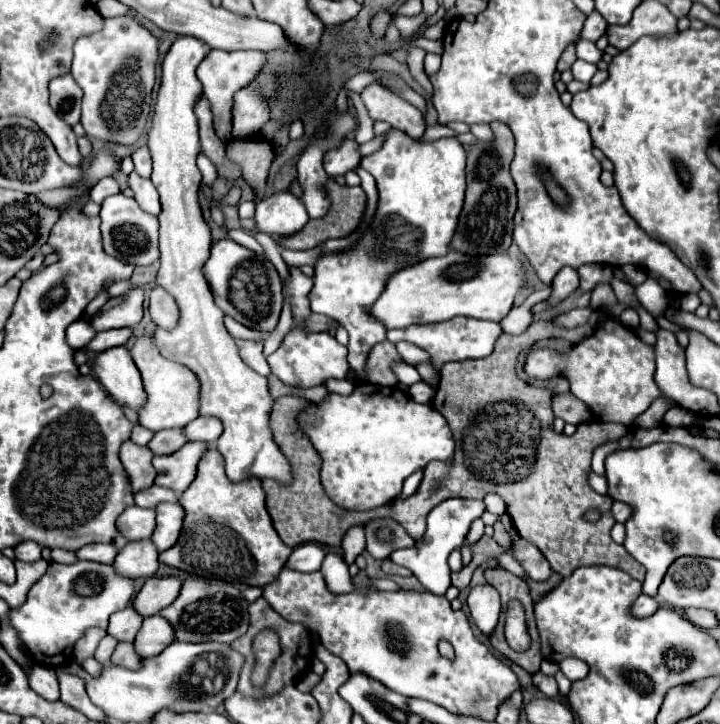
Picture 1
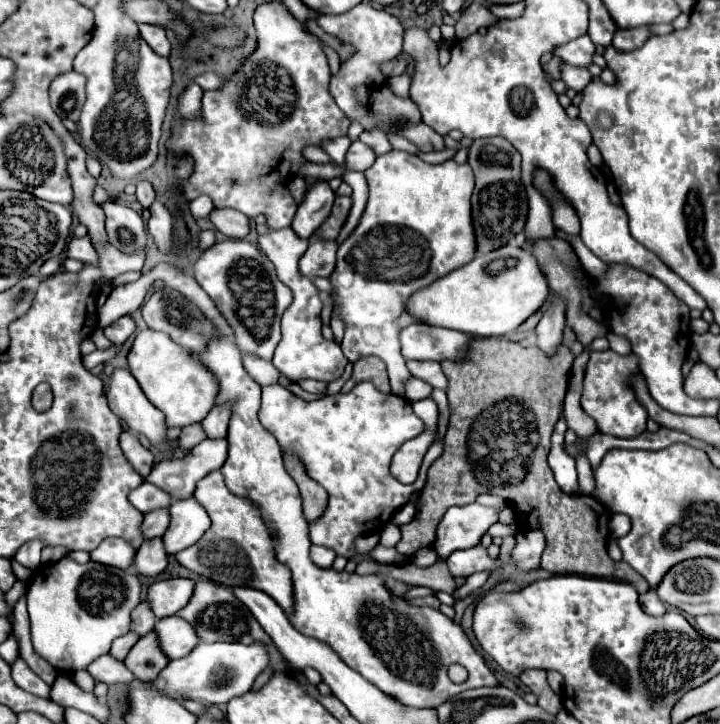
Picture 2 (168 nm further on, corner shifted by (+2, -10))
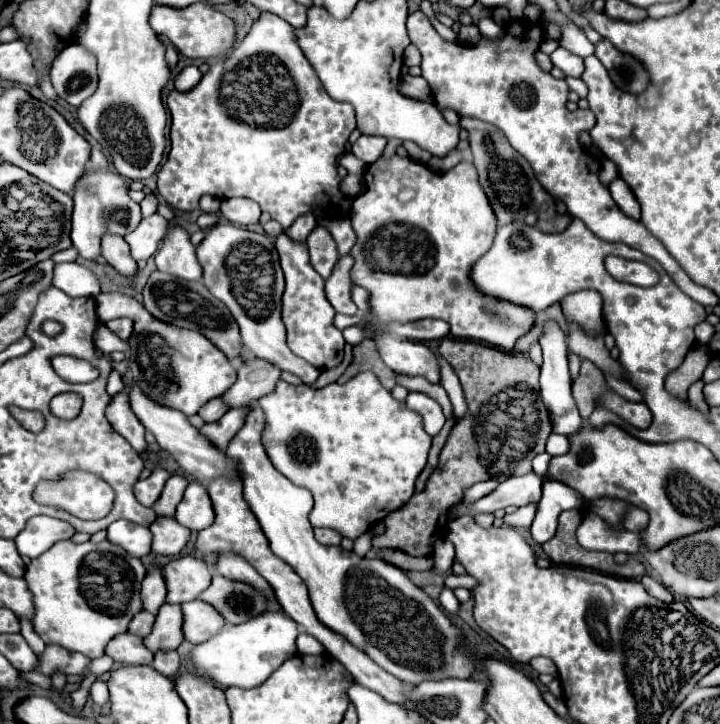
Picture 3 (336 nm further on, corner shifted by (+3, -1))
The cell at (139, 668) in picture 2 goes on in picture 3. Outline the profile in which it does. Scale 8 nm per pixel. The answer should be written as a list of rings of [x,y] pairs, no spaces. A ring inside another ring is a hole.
[[[162,604],[156,616],[154,632],[146,636],[146,646],[152,652],[176,650],[180,642],[184,640],[182,624],[184,624],[184,614],[182,614],[180,604]]]

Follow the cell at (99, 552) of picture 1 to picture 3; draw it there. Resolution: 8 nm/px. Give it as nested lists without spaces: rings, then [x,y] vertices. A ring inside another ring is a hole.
[[[116,520],[108,526],[108,540],[126,548],[132,556],[146,556],[152,550],[152,532],[148,526],[140,526],[128,520]]]

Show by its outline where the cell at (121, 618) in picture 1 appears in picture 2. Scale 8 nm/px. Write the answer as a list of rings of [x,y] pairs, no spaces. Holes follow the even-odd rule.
[[[143,601],[143,603],[139,603],[135,609],[133,609],[133,613],[131,613],[131,631],[135,633],[135,635],[139,635],[139,637],[145,637],[153,627],[155,627],[155,615],[151,613],[151,609],[149,609],[149,605],[147,605],[147,601]]]

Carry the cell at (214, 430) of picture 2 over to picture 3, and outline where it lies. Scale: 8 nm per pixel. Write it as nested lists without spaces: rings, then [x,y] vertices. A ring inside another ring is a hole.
[[[250,358],[238,368],[238,380],[230,390],[222,396],[226,398],[226,404],[230,408],[248,406],[250,402],[258,400],[260,396],[266,396],[274,392],[282,370],[268,360],[262,358]]]

